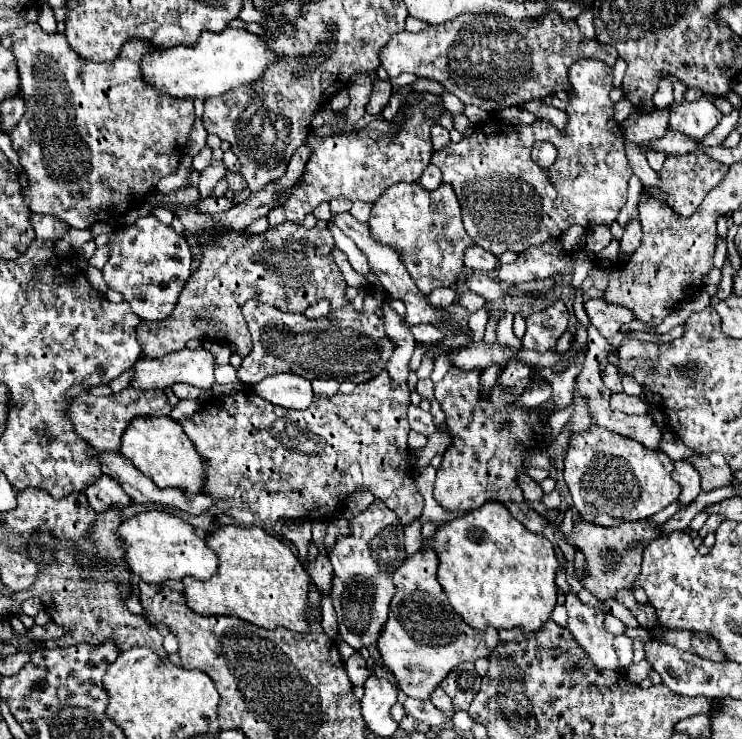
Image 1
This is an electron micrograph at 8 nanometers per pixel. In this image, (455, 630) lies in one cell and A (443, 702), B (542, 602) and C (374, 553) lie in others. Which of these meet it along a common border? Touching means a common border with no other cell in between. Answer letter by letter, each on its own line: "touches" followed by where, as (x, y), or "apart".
A: touches (433, 690)
B: touches (446, 597)
C: touches (390, 601)

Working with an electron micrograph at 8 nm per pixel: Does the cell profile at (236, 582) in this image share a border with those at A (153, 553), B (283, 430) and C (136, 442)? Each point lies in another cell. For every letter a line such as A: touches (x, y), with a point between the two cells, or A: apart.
A: touches (216, 567)
B: touches (254, 525)
C: apart

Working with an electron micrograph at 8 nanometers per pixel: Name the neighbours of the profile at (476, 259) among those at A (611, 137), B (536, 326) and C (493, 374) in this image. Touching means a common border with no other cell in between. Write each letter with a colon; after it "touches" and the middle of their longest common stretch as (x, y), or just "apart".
A: touches (486, 250)
B: apart
C: apart

